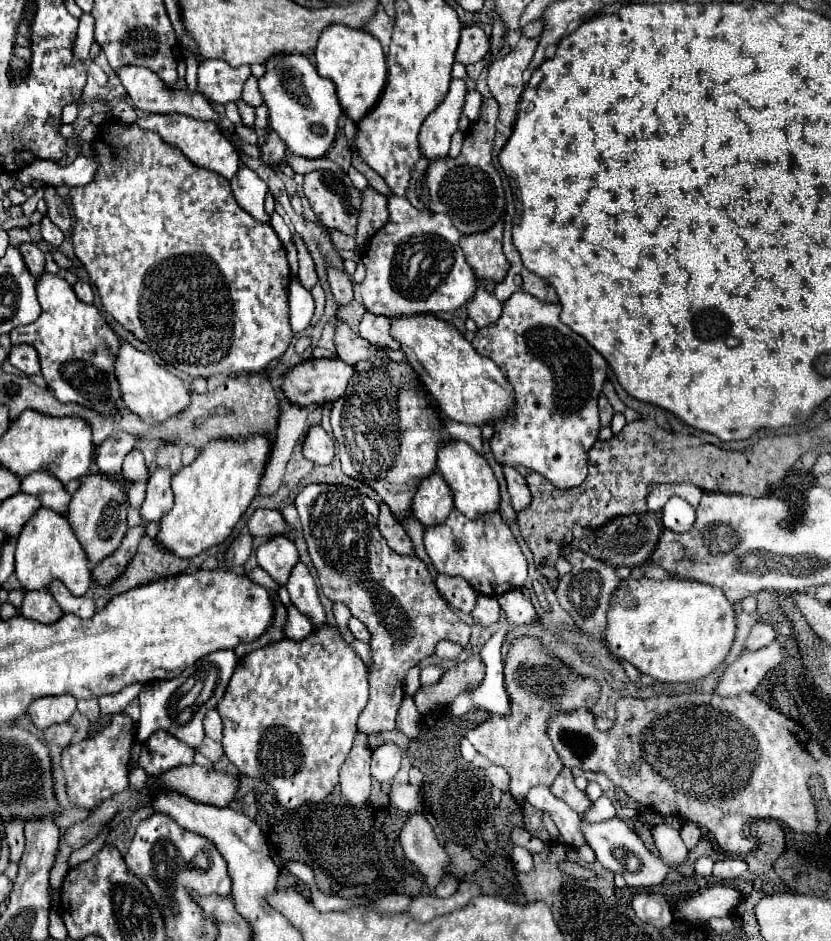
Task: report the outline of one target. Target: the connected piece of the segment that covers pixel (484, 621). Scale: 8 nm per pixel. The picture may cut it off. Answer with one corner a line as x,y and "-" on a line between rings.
479,596
477,598
477,606
475,610
471,612
475,622
481,624
481,626
491,626
497,622
499,614
501,614
501,608
499,608
499,602
495,596

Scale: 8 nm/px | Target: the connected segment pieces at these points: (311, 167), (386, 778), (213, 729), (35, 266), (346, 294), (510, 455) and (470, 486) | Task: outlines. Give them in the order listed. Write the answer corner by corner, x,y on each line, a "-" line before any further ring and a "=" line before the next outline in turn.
286,153
283,162
290,165
295,173
301,175
318,170
331,170
332,172
335,172
335,170
340,170
337,164
325,157
306,159
291,153
=
383,744
373,752
371,776
379,782
391,782
399,772
403,750
397,744
=
211,710
207,716
205,716
205,734
209,738
213,738
215,742
221,740
221,730
223,730
223,724
221,724
221,716
217,710
=
21,244
19,250
21,250
23,258
25,258
25,264
27,264
29,272
35,278
39,278
45,272
45,254
35,244
=
329,266
327,268
327,276
329,276
329,286
331,286
331,292
337,300
337,304
345,306
353,300
353,284
351,284
351,276
345,274
345,272
339,272
337,268
=
515,292
505,304
501,318
485,328
479,328
473,338
473,348
491,358
513,384
517,394
515,416
499,422
491,438
491,450
503,466
525,466
549,478
559,488
573,488
587,476
587,452
599,440
597,398
607,378
607,362
591,344
559,320
561,306
541,302
527,292
=
451,440
447,446
443,446
439,450
439,458
437,458
437,472
447,480
449,488
453,492
455,508
459,512
463,512
467,518
477,520
489,512
499,510
501,494
499,494
497,478
495,478
491,466
487,464
487,460
479,452
475,452
469,444

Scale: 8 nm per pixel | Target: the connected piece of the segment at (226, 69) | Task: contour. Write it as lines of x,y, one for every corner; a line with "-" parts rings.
203,60
199,64
199,94
203,94
209,102
219,102
219,104
227,104
231,100
239,100
241,98
241,90
243,84
247,82
247,78
251,76
251,68
249,64
243,66
229,66
225,60

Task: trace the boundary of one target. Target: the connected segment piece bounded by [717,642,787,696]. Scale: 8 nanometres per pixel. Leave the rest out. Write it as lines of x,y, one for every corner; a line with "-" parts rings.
777,642
755,652
743,652
721,674
717,682
719,696
735,696
741,692
753,692
759,686
759,682
765,678
765,674
781,666
785,658
787,658
787,652

